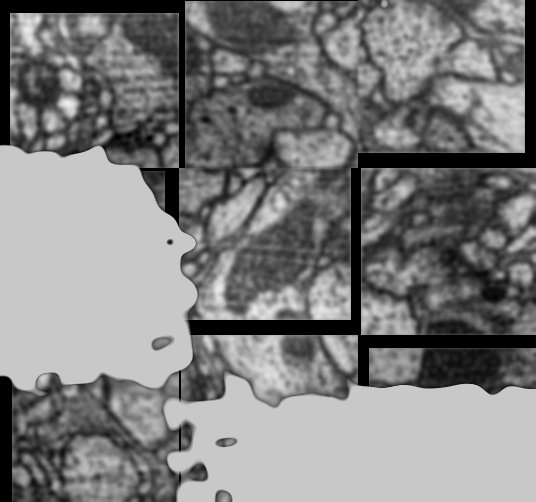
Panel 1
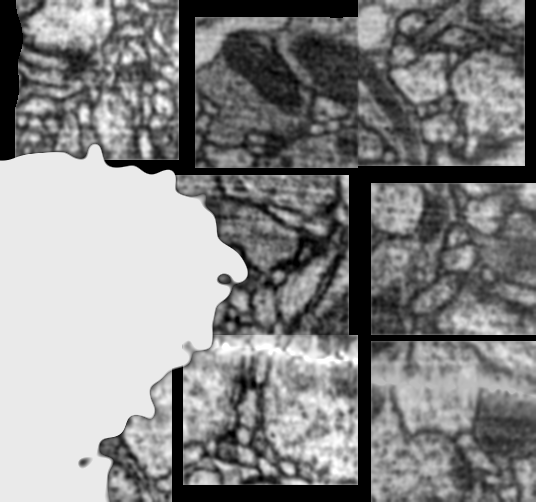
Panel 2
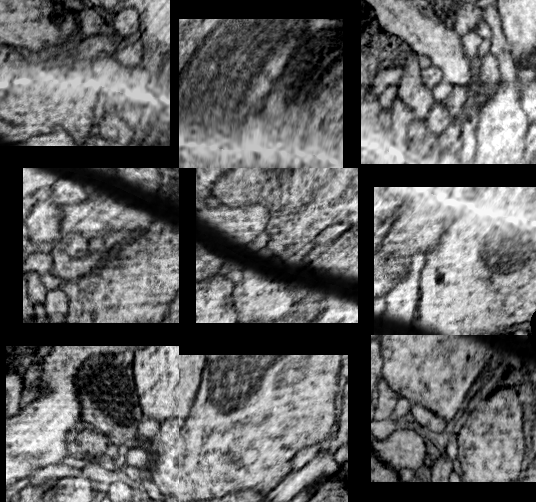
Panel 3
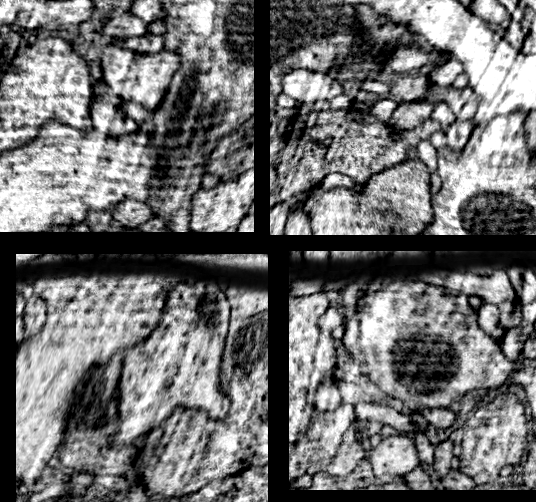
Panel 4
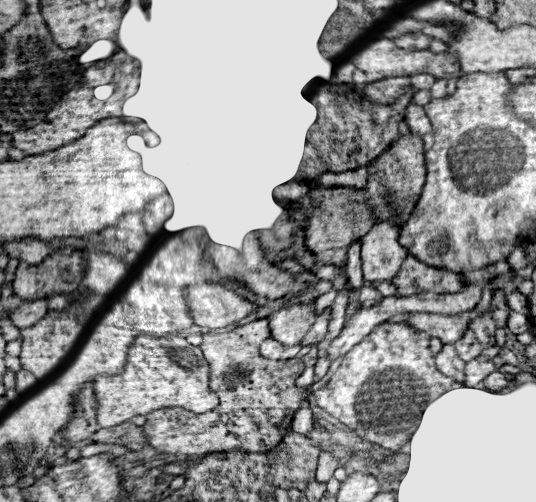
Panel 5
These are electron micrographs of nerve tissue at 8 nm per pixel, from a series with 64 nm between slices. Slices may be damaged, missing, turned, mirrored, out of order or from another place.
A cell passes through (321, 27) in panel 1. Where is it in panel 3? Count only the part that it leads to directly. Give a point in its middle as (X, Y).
(133, 56)

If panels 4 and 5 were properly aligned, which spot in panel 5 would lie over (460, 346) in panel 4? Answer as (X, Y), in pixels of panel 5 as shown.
(419, 382)

